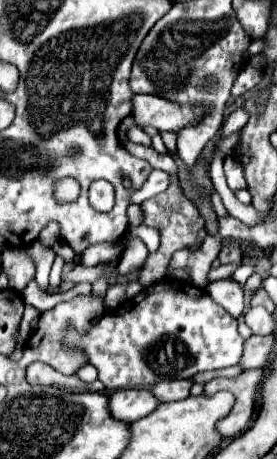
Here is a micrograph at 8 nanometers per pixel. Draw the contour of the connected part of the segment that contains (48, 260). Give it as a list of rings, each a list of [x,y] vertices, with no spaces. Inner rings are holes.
[[[38,240],[32,242],[28,247],[27,250],[31,253],[36,267],[35,280],[41,288],[46,290],[49,286],[49,274],[56,254],[52,248],[44,248],[46,246]]]

